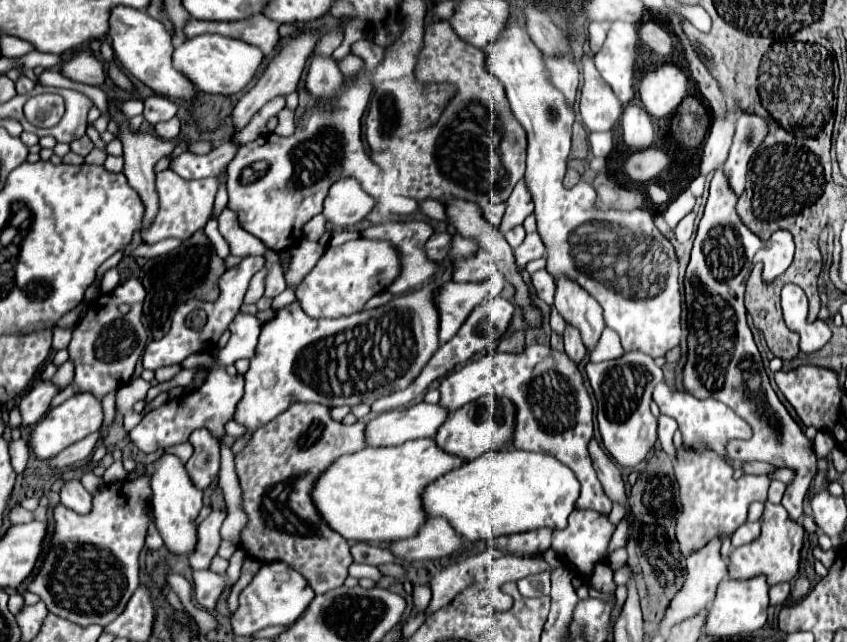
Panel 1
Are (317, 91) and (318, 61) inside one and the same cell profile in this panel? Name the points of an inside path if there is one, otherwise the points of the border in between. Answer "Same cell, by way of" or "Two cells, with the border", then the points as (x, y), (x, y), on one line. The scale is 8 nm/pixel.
Same cell, by way of (316, 76)

